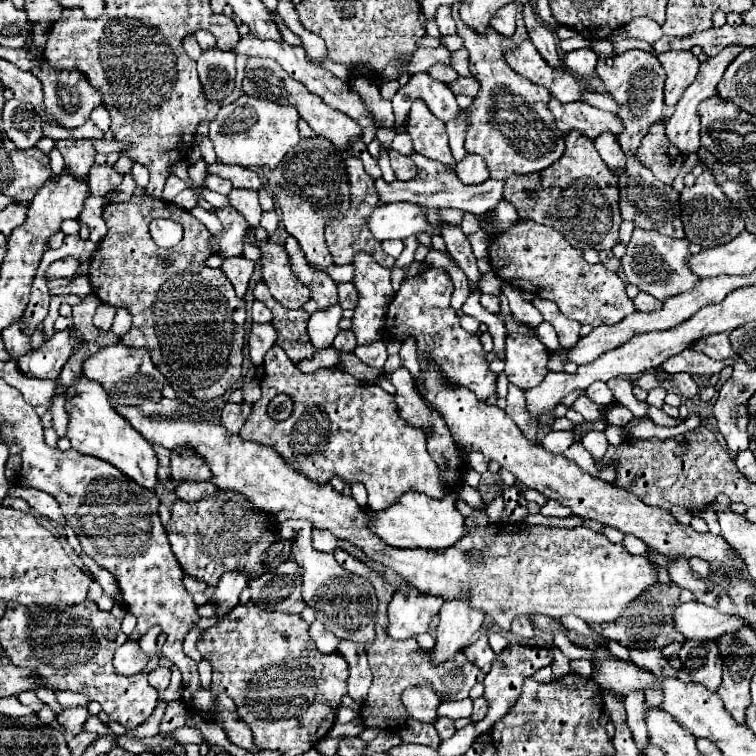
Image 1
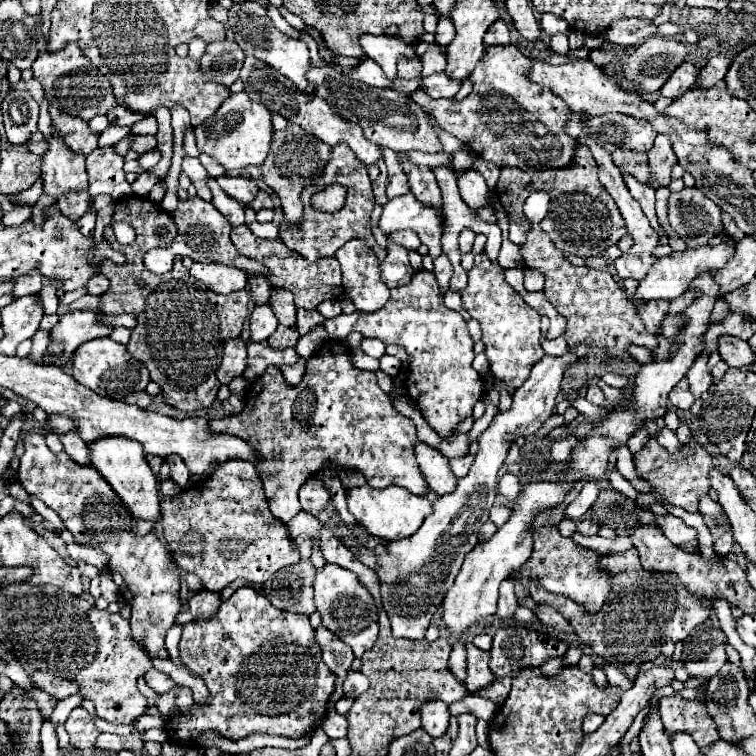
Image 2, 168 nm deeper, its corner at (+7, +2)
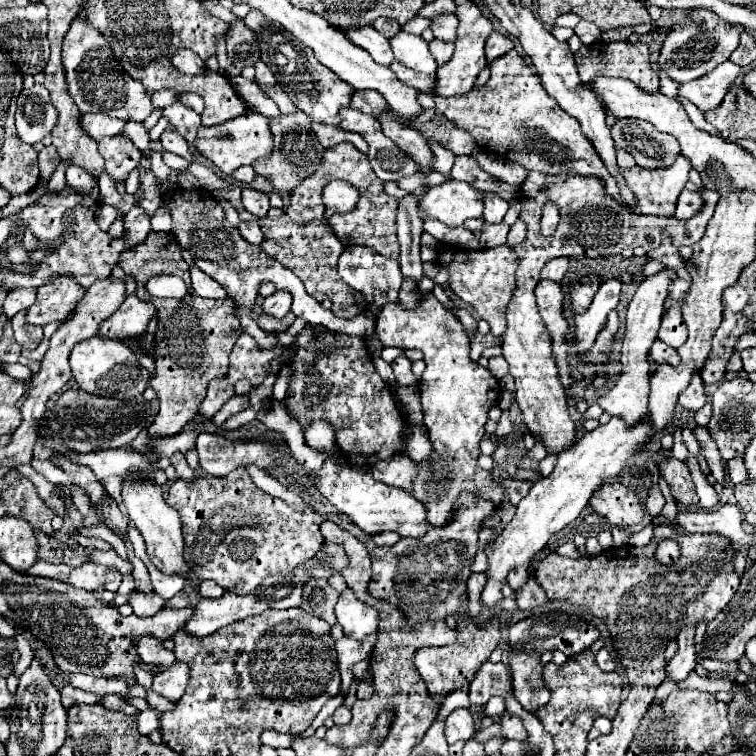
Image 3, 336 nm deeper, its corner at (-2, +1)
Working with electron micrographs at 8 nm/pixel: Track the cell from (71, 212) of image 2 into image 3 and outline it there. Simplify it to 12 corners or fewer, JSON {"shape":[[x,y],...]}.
{"shape":[[67,166],[65,178],[79,194],[89,196],[95,182],[85,170]]}

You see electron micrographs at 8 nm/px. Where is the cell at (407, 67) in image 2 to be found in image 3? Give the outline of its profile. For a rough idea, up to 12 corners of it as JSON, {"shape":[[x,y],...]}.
{"shape":[[401,30],[389,40],[395,58],[433,74],[437,62],[421,36]]}

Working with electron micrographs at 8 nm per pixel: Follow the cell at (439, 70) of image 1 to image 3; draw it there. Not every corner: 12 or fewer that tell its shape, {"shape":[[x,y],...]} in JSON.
{"shape":[[431,40],[429,48],[437,64],[453,56],[453,42]]}

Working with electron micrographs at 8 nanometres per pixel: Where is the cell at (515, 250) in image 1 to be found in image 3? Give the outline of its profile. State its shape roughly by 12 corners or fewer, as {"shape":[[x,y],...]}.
{"shape":[[655,340],[649,358],[657,364],[677,366],[677,350]]}

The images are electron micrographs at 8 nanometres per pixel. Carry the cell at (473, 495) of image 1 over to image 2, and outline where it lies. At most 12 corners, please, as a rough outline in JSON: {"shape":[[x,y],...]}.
{"shape":[[416,441],[416,459],[432,491],[452,493],[458,477],[434,447]]}

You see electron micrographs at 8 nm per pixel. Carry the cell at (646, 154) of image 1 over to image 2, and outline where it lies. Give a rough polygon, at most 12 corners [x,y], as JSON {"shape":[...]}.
{"shape":[[616,149],[612,159],[638,181],[652,179],[646,153]]}

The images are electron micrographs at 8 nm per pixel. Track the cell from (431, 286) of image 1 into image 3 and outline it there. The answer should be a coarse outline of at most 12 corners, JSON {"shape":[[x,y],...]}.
{"shape":[[433,294],[385,304],[385,346],[419,348],[431,456],[411,494],[445,526],[457,494],[497,502],[477,466],[497,378]]}

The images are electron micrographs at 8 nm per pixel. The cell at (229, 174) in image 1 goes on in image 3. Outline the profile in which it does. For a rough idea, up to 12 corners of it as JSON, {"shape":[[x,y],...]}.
{"shape":[[243,188],[247,212],[263,218],[269,198],[253,188]]}

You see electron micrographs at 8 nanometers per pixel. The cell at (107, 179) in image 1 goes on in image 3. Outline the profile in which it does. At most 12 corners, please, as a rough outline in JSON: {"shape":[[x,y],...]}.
{"shape":[[123,134],[101,138],[99,152],[115,182],[139,164],[141,152]]}

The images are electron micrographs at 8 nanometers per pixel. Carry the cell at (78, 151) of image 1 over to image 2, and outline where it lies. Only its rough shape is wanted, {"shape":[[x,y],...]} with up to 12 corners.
{"shape":[[50,107],[52,127],[82,155],[98,147],[98,135],[80,117]]}

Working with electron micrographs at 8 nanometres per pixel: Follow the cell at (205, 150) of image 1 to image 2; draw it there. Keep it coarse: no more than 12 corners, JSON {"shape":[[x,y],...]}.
{"shape":[[200,153],[200,163],[212,177],[228,174],[226,169],[208,155]]}

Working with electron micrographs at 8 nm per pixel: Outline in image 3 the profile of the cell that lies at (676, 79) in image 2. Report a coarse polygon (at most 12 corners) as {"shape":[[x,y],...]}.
{"shape":[[723,62],[679,86],[701,112],[717,108],[741,66]]}

